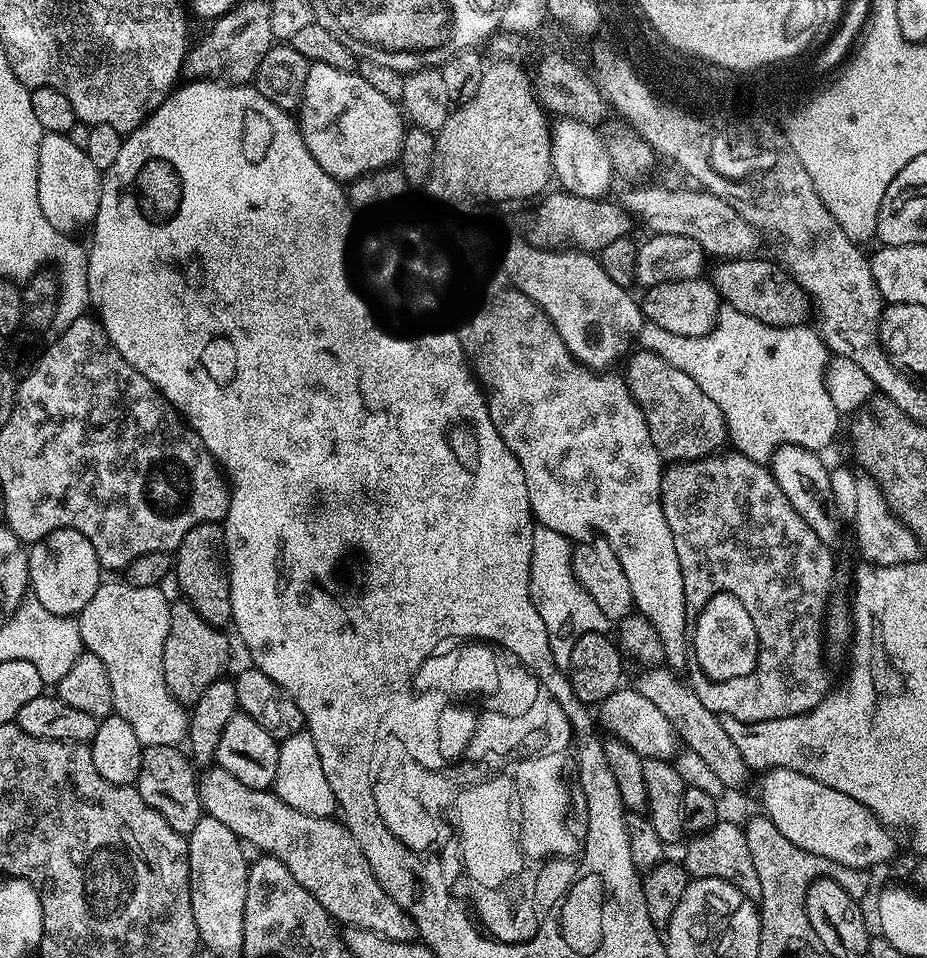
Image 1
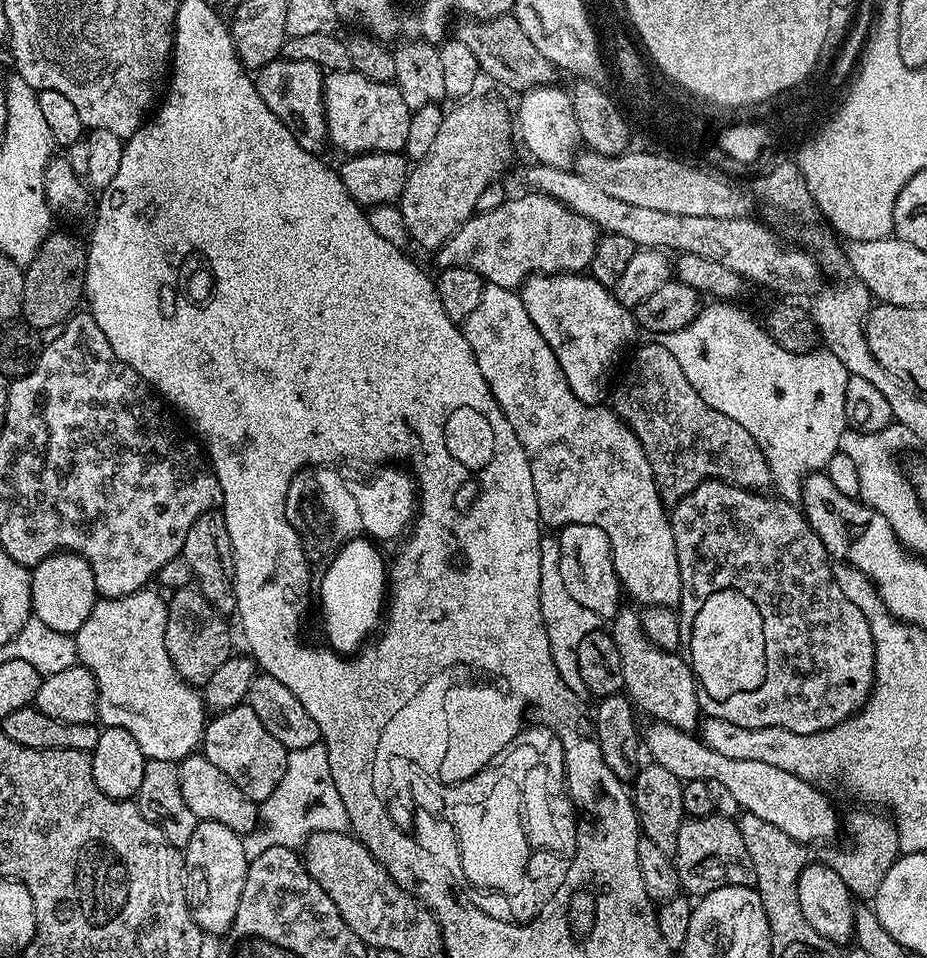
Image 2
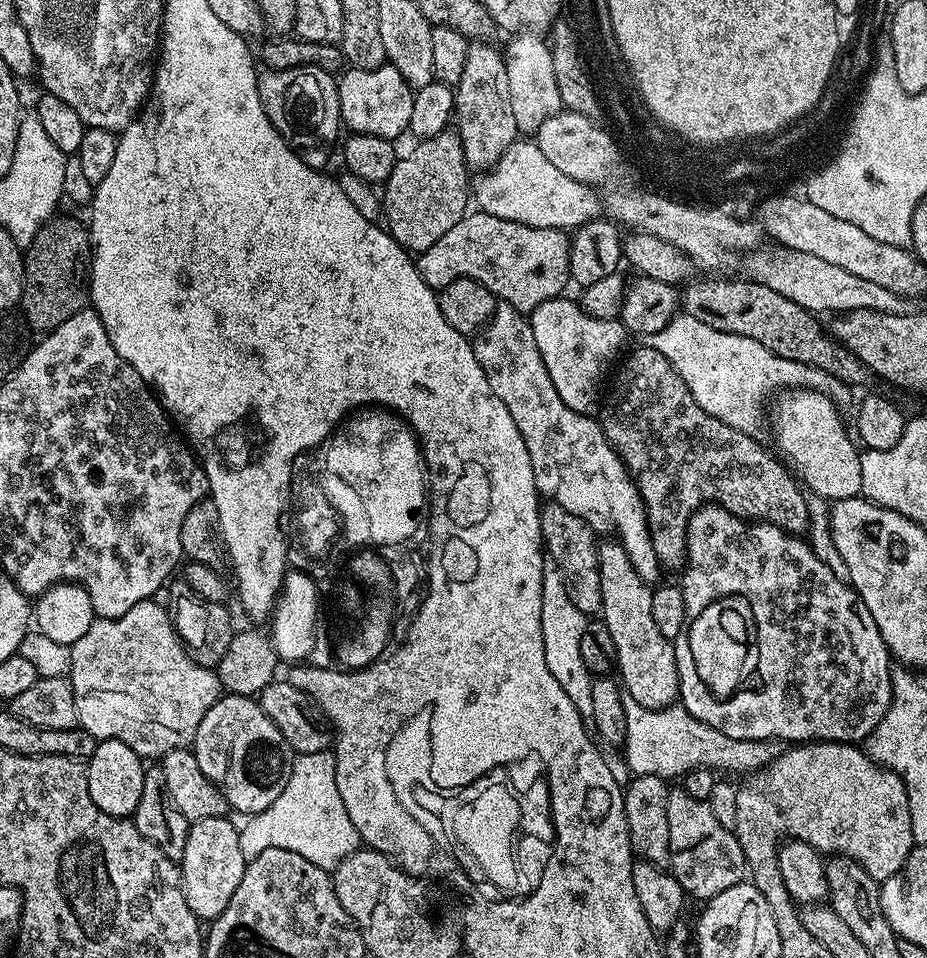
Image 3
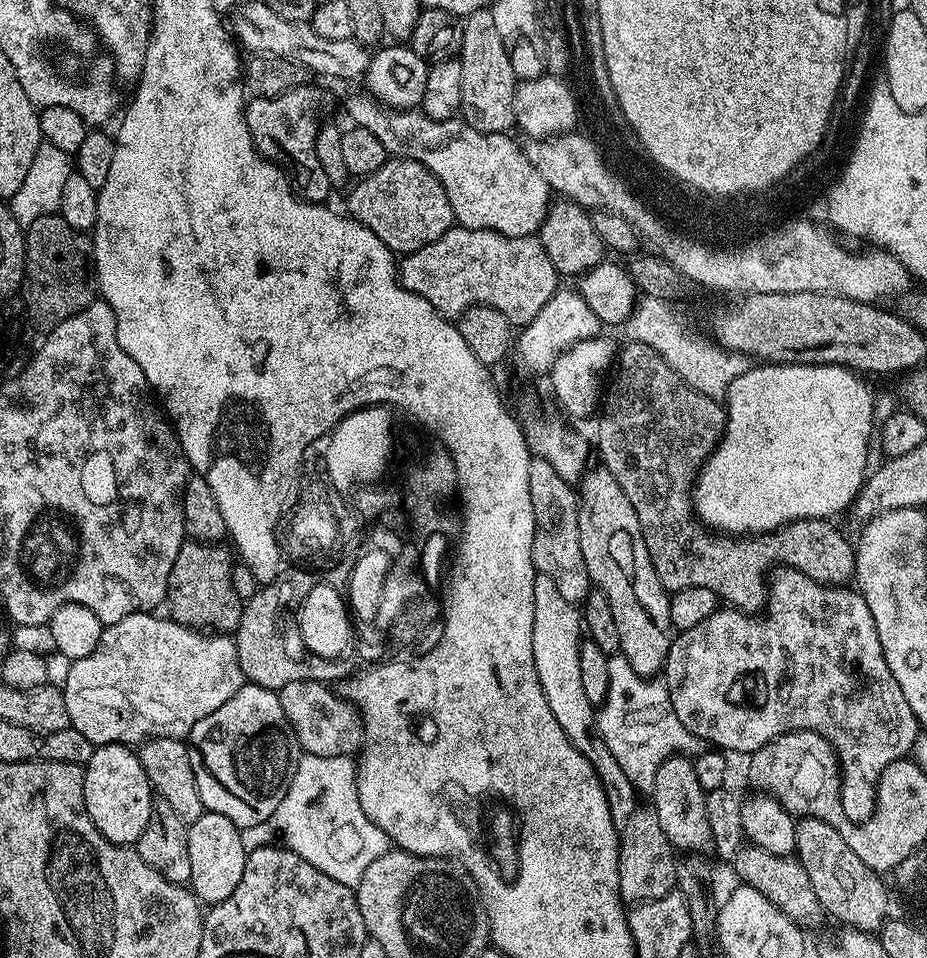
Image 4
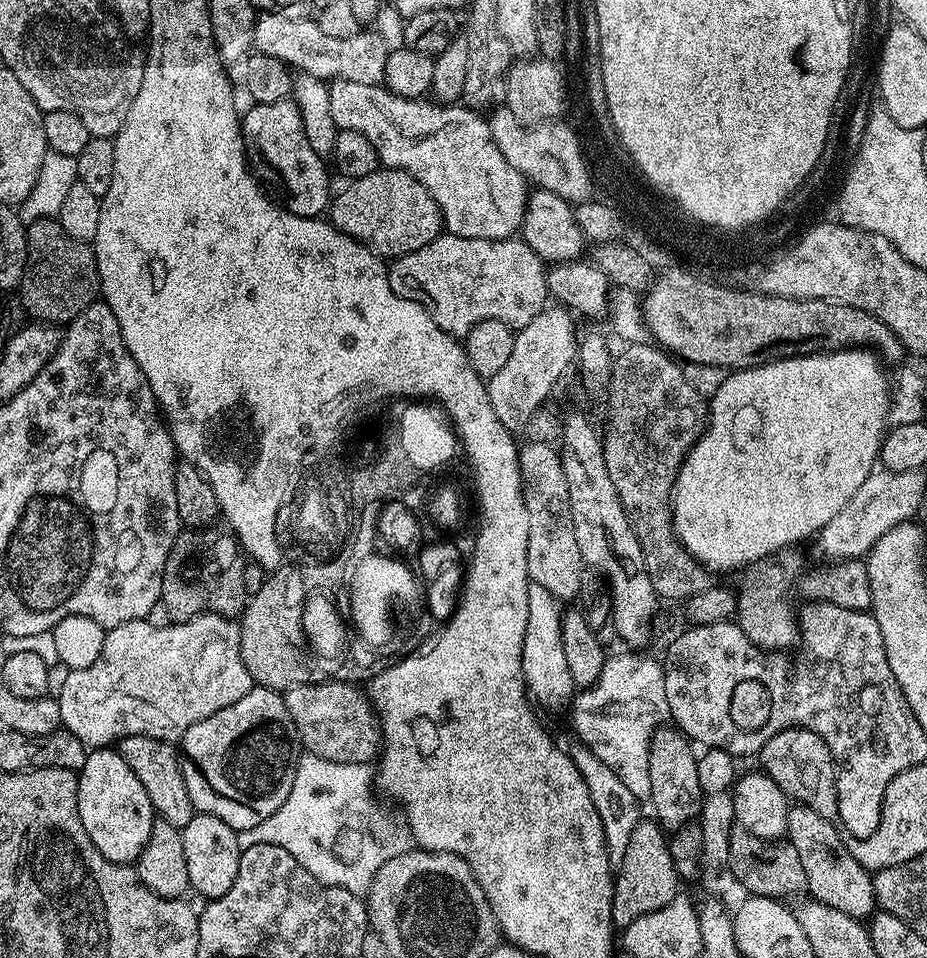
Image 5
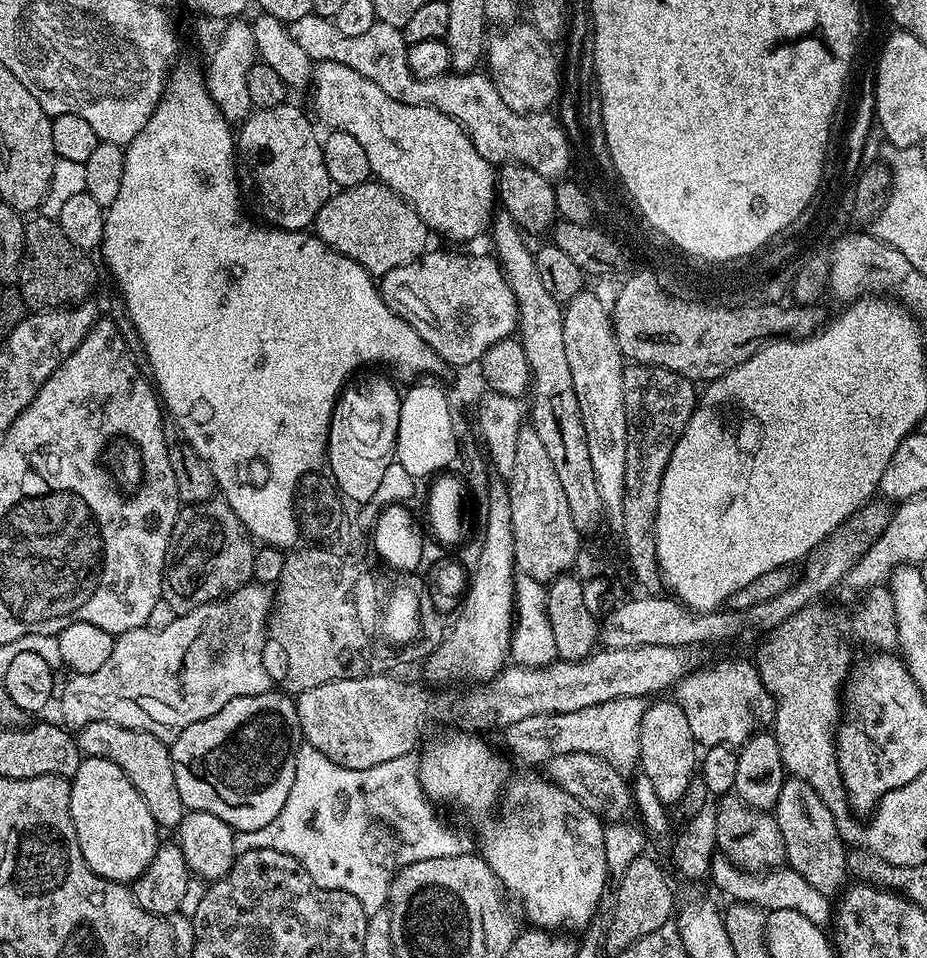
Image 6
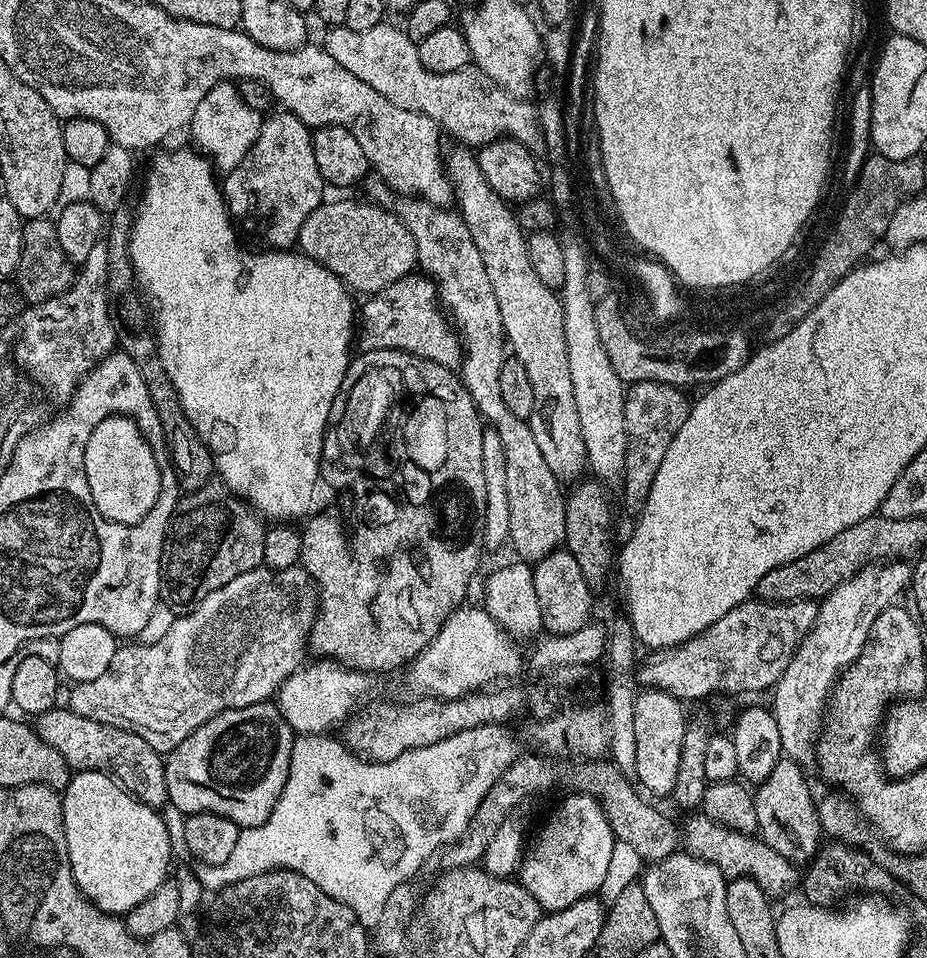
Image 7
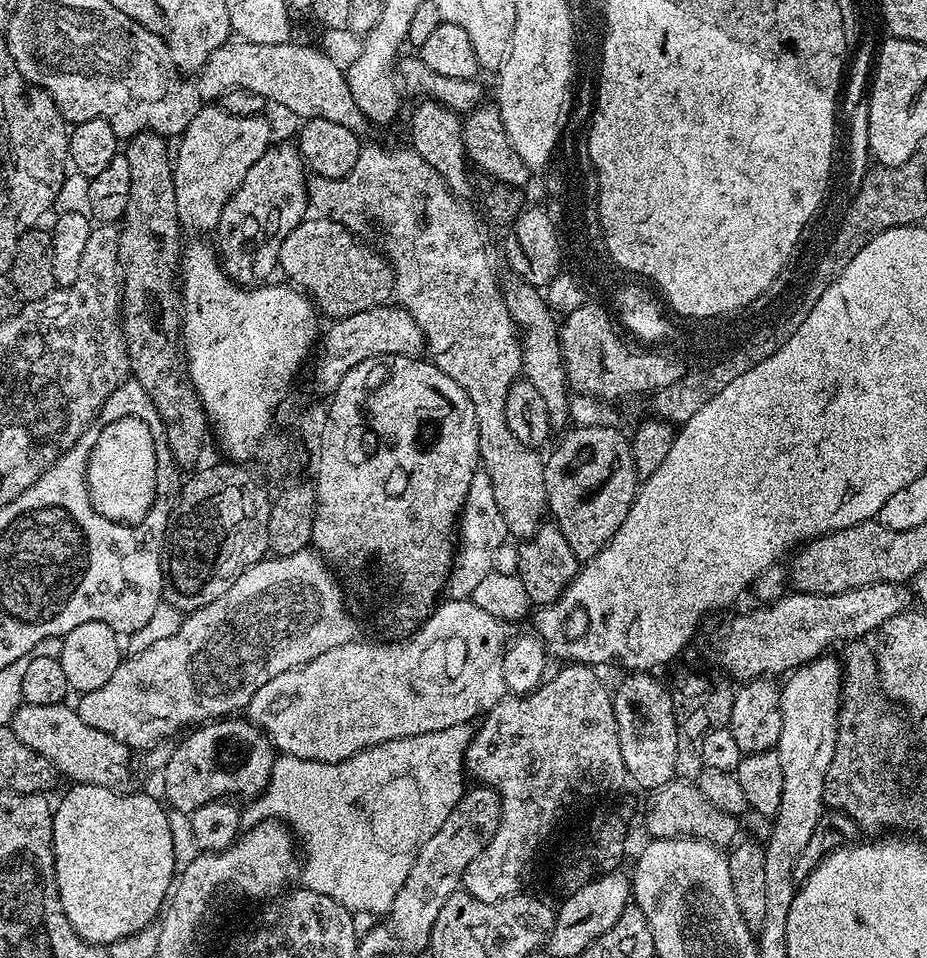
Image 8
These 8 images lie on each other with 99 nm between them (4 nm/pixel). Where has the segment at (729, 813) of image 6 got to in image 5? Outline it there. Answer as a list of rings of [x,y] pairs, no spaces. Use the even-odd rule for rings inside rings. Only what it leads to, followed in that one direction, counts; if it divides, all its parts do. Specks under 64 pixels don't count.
[[[735,827],[731,832],[730,850],[727,869],[755,896],[770,897],[773,900],[799,895],[806,887],[805,870],[799,861],[798,850],[786,840],[768,841],[750,835],[742,827]],[[800,891],[800,893],[798,893]]]

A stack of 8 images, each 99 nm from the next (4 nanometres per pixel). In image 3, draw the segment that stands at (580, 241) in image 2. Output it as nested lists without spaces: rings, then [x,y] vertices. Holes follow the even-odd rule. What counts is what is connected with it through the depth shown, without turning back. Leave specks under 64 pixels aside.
[[[472,210],[465,214],[434,246],[419,253],[416,268],[422,274],[426,286],[439,290],[450,286],[458,278],[470,278],[482,282],[486,290],[496,295],[497,301],[509,304],[518,312],[531,314],[542,302],[555,300],[561,295],[564,287],[569,287],[570,250],[568,249],[570,236],[567,231],[559,228],[531,228],[518,222],[510,222],[502,218],[494,218],[494,214],[486,214],[479,210]]]

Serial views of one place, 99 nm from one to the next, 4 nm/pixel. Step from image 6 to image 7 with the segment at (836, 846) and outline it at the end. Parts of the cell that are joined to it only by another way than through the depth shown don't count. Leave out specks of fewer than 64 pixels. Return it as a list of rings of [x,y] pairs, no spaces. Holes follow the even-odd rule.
[[[781,758],[774,770],[770,770],[770,778],[755,785],[753,798],[759,839],[765,840],[771,848],[778,850],[778,854],[782,854],[782,858],[797,866],[807,865],[822,847],[817,801],[814,796],[812,800],[803,772],[795,760]]]

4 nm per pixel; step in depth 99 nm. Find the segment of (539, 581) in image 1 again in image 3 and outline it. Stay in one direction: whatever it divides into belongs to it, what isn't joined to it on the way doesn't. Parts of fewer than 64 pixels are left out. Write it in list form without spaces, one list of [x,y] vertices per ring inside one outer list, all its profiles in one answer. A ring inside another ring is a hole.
[[[545,559],[542,574],[542,646],[546,650],[546,666],[550,666],[550,674],[558,681],[558,686],[566,690],[570,702],[579,710],[580,717],[591,721],[594,714],[592,681],[594,676],[588,671],[582,660],[582,634],[589,624],[589,617],[574,602],[570,602],[570,594],[566,594],[564,579],[552,560]]]

